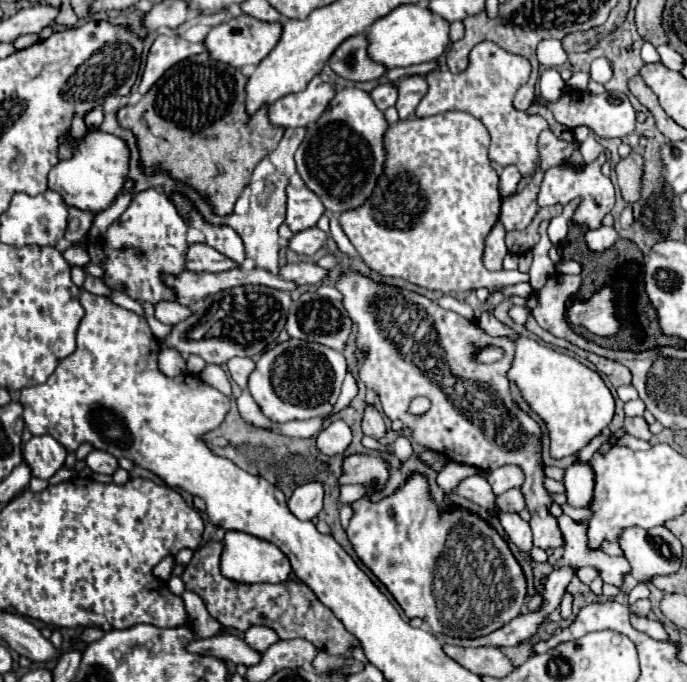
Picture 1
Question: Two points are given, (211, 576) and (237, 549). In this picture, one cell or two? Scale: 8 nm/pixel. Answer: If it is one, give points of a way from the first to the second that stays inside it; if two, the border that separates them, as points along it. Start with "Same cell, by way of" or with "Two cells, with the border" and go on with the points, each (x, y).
Two cells, with the border (223, 542), (224, 549), (221, 557), (221, 571), (222, 574), (226, 578), (229, 578), (231, 581), (244, 584), (279, 584), (291, 577)

